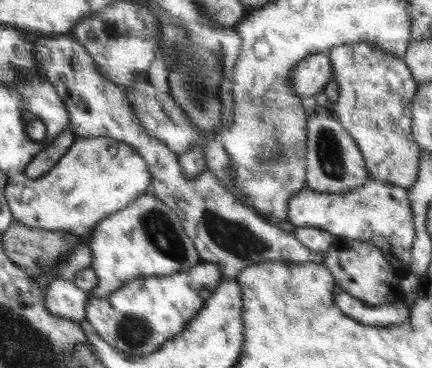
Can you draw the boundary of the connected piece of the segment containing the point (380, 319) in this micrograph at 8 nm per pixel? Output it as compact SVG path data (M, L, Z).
M337 285L334 289L334 300L336 306L345 315L358 323L370 326L390 326L391 324L406 326L411 310L405 300L397 298L378 306L367 305Z

